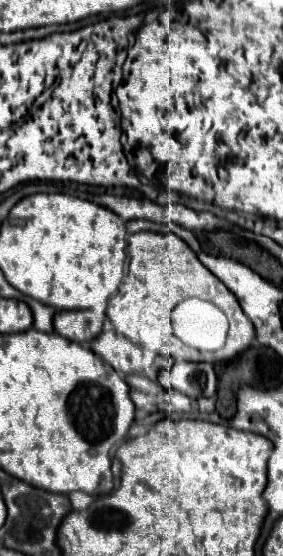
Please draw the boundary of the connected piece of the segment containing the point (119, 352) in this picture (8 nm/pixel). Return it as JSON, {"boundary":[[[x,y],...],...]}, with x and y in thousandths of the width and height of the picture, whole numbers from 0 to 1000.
{"boundary":[[[406,590],[399,594],[371,594],[357,597],[329,615],[322,615],[322,629],[343,633],[343,640],[357,640],[378,655],[392,655],[413,669],[428,673],[491,673],[505,665],[505,655],[498,655],[498,626],[477,622],[470,615],[456,615],[442,604],[420,604],[406,601]]]}

